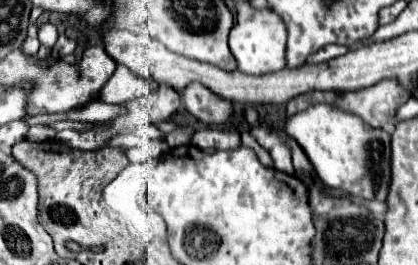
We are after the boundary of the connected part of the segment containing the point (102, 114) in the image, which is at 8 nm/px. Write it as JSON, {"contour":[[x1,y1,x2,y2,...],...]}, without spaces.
{"contour":[[91,101,83,107,77,107,77,109,71,109,71,111,65,111,65,113,53,113,53,115,37,115,35,117,35,125,41,123,41,125,51,125,55,121,91,121,105,122,111,119,115,119,117,116,125,115,125,108,121,105,107,105,107,103,101,103,101,101]]}

